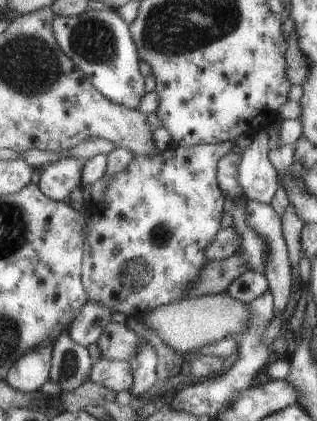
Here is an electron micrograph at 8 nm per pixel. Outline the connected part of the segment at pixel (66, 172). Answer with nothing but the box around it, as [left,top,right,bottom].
[38,158,83,201]

